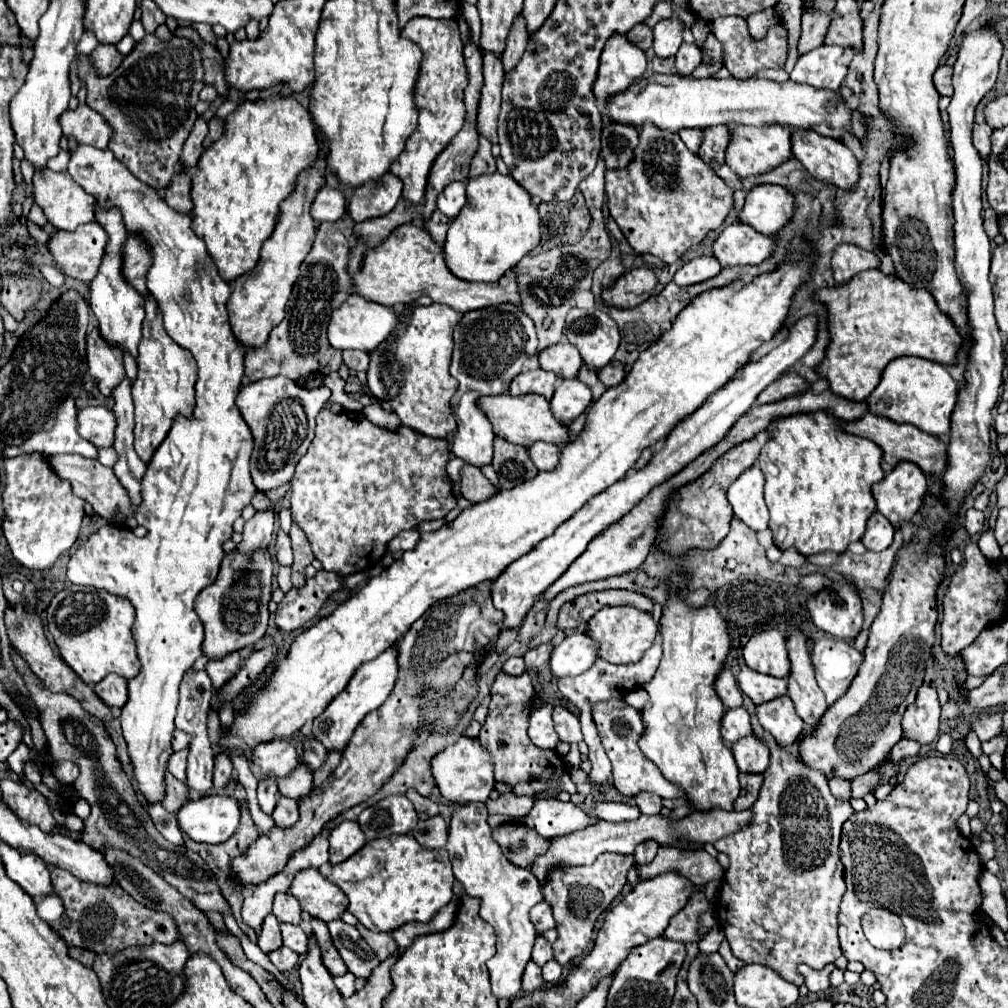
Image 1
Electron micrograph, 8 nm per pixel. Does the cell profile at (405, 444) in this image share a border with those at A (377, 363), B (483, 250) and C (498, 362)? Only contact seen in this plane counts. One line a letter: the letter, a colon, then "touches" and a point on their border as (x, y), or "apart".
A: touches (424, 433)
B: apart
C: touches (449, 448)

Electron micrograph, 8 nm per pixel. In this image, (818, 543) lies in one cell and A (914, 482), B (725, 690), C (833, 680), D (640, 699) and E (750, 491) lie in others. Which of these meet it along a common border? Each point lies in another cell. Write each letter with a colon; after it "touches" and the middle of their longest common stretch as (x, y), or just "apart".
A: touches (872, 494)
B: apart
C: apart
D: apart
E: touches (763, 495)

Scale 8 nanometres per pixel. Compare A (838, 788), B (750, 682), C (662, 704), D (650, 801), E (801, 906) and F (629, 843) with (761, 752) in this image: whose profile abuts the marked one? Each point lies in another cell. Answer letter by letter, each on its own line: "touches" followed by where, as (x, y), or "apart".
A: apart
B: apart
C: touches (734, 758)
D: apart
E: touches (767, 749)
F: apart

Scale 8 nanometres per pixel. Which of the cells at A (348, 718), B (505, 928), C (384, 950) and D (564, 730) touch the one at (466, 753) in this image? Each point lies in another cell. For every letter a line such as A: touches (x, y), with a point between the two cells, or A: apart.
A: apart
B: touches (469, 802)
C: apart
D: apart

